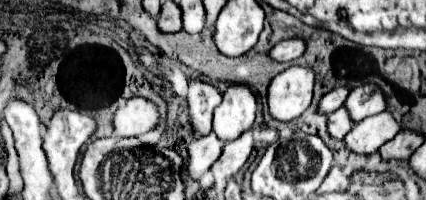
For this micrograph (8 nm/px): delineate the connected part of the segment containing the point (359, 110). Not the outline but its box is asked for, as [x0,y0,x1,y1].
[344,84,386,122]

